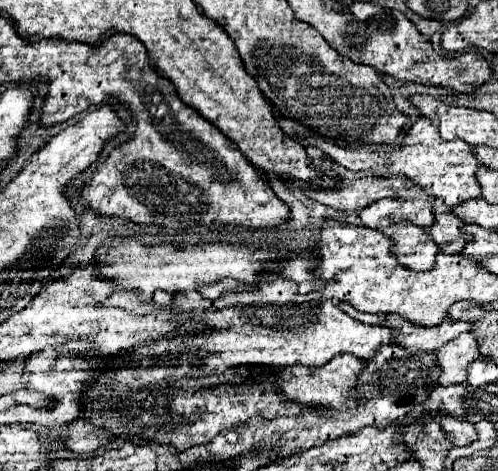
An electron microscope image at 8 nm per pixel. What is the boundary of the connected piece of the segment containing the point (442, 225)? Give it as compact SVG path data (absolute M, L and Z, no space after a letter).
M440 200L434 202L434 214L436 214L436 220L430 228L426 228L426 232L438 244L440 252L460 254L462 246L464 246L462 222L458 222L458 218L454 218L454 214L450 214L450 210L444 208L444 204Z

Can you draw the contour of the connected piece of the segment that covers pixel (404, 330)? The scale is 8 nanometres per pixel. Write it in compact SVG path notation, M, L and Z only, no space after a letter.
M388 314L386 320L382 322L382 326L390 328L394 332L392 344L410 350L410 354L438 350L440 346L444 346L446 342L450 342L458 334L470 330L468 322L446 322L446 320L438 326L432 326L432 328L410 326L406 320L398 318L398 314Z

